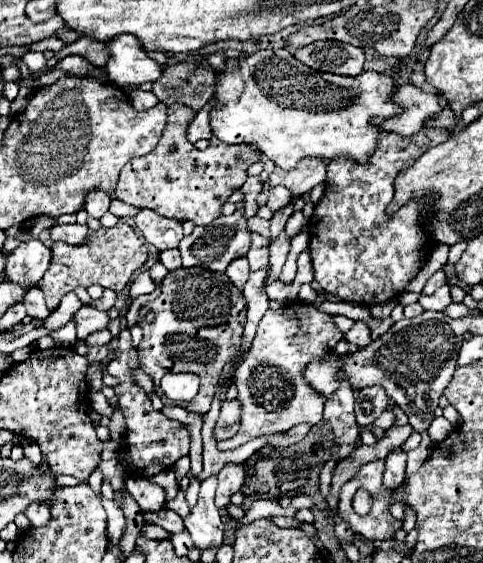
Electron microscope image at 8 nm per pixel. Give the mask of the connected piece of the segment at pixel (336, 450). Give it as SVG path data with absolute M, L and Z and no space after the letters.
M343 369L339 371L339 379L341 387L327 399L323 417L329 421L335 433L335 445L331 453L345 459L355 449L355 441L359 437L359 425L353 415L353 391L347 383L347 375Z

